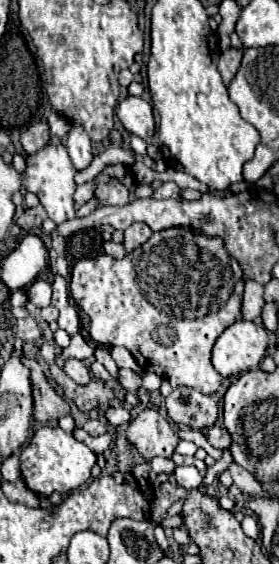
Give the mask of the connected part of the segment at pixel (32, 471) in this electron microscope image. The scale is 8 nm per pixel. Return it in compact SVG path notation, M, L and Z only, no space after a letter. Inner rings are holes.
M43 426L39 428L29 446L21 452L21 474L29 490L37 496L49 498L51 492L71 492L85 484L91 478L91 468L95 466L95 454L71 434L65 434L59 426Z

